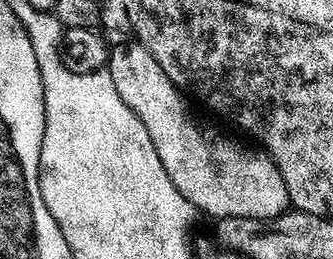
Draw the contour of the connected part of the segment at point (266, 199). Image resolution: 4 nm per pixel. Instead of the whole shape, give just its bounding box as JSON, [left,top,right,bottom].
[108,43,290,221]

